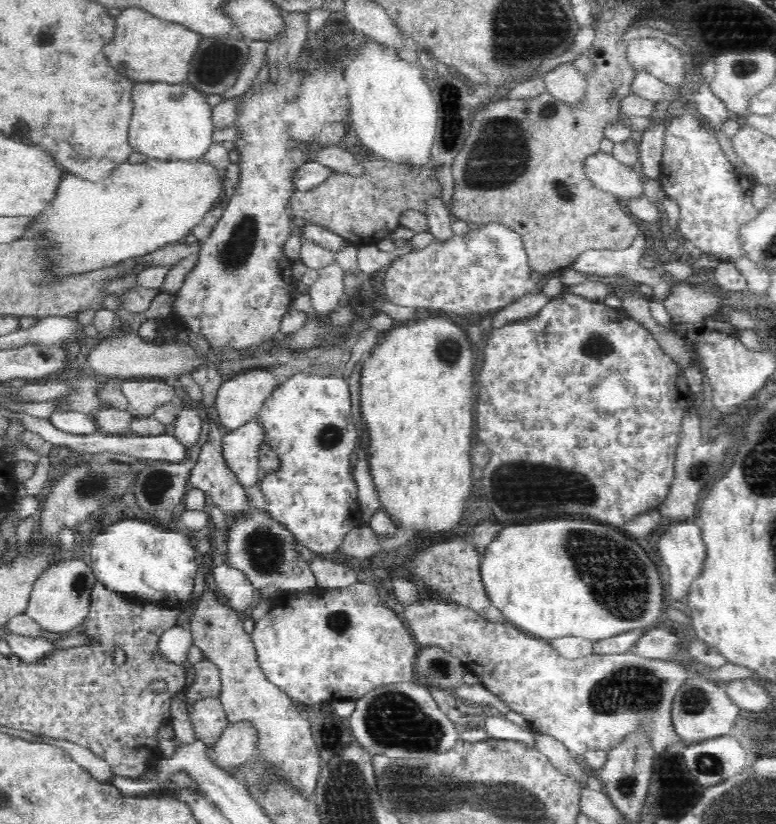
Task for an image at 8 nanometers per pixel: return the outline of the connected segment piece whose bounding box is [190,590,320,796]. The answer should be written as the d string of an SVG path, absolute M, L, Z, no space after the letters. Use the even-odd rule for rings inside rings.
M204 590L190 621L193 642L220 669L222 692L219 699L229 722L255 722L259 730L258 757L282 766L283 774L291 778L304 795L312 796L320 774L320 754L310 734L310 724L308 720L300 720L293 698L264 674L251 634L244 629L243 618L243 614L230 608L219 595Z

